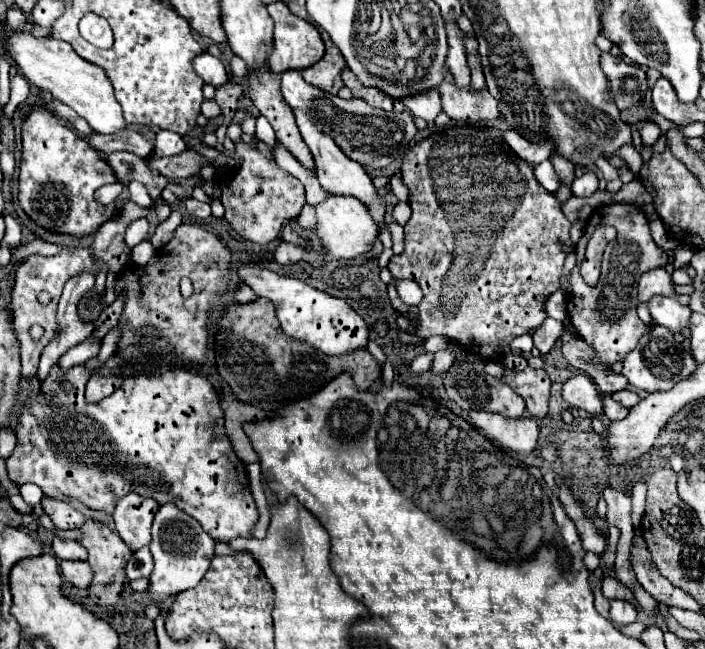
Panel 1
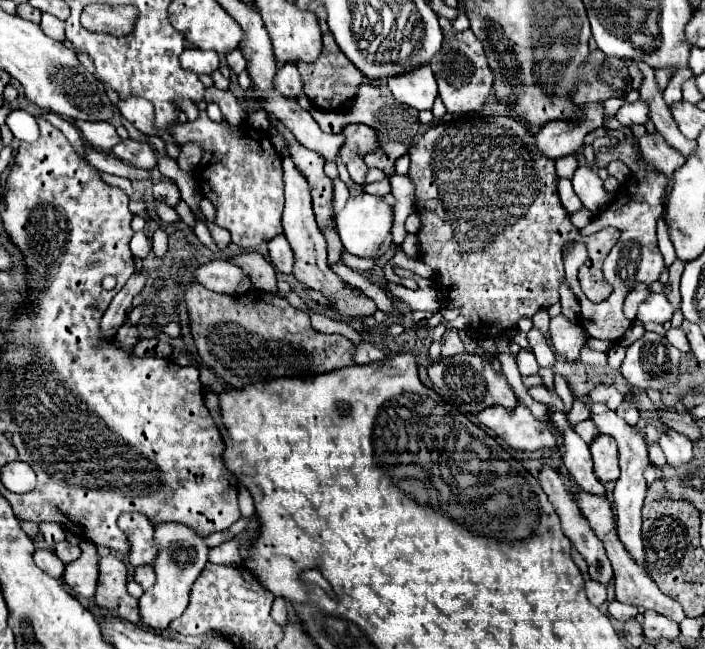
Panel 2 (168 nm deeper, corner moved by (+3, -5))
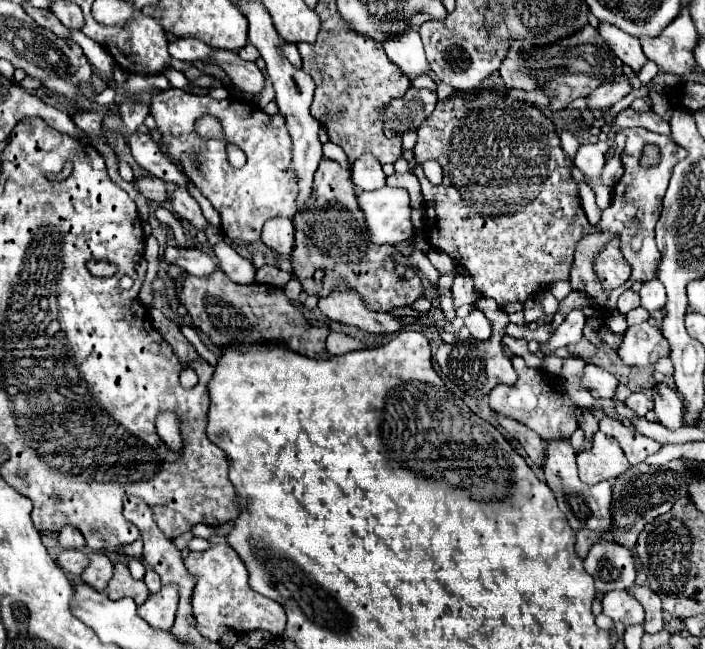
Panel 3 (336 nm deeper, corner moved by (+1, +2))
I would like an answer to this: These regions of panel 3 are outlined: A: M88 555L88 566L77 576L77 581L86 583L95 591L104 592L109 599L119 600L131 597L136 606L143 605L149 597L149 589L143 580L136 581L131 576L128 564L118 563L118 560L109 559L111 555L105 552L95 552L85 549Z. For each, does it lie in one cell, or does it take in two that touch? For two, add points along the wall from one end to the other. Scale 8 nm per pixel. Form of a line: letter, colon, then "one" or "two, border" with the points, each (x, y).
A: two, border (114, 561), (112, 574), (107, 581), (104, 591)

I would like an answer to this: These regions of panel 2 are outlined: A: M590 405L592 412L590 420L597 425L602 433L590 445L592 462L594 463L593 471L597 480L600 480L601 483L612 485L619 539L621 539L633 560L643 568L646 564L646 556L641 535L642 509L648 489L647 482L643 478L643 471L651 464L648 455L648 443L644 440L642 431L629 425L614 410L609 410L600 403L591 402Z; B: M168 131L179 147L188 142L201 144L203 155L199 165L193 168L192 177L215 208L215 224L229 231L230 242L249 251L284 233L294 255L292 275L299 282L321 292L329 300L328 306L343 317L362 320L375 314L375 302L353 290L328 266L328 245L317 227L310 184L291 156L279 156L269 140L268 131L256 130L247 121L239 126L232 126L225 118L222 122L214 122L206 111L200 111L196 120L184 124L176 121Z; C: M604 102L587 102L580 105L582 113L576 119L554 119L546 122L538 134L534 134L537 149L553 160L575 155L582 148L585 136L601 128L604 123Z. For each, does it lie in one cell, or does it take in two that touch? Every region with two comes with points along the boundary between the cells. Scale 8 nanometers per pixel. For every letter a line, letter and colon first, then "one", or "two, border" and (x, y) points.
A: two, border (602, 434), (605, 433), (611, 436), (617, 445), (619, 476), (612, 484)
B: two, border (282, 158), (284, 202), (281, 211), (281, 228), (283, 232)
C: one

